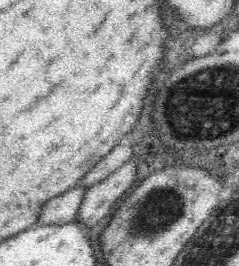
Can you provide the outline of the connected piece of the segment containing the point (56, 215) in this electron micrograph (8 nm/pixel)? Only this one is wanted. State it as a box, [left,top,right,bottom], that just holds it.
[36,187,85,224]

